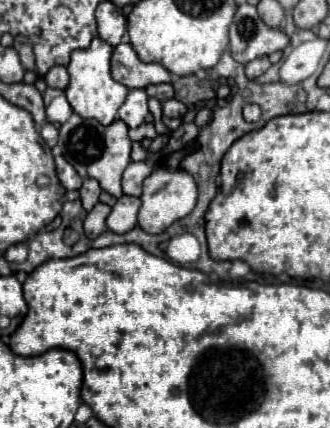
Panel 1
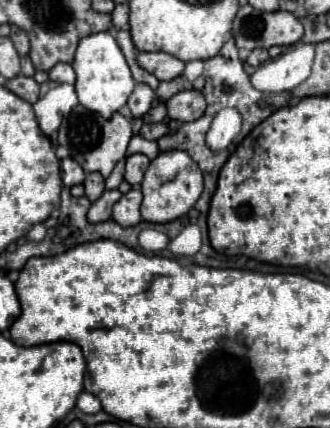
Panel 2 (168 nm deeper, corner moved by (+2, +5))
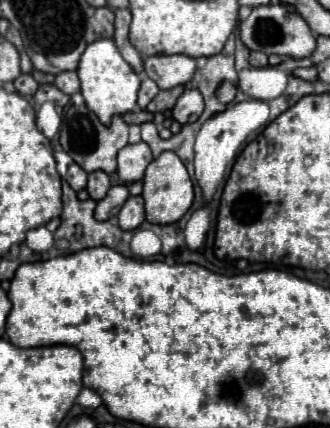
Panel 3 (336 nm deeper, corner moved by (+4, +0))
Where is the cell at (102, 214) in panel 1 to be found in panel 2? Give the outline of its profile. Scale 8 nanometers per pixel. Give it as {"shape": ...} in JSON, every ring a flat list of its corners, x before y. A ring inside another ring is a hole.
{"shape":[[104,191,104,195,92,203,90,211,88,211,88,219,90,223,102,223,106,219,110,219,112,215,112,207,114,203,122,197,120,191]]}

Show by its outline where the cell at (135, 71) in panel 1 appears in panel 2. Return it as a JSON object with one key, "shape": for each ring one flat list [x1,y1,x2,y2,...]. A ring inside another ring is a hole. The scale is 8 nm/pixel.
{"shape":[[138,53,136,61,142,69,152,73,158,81,170,81,184,71,184,63,168,53]]}

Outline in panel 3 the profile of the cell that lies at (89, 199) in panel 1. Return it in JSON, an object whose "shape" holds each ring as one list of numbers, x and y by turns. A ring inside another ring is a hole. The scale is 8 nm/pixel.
{"shape":[[96,170,96,172,92,172,92,174,88,176,88,186,86,186,86,190,88,190,88,194,90,194,92,200,96,200,96,202,102,200,102,198,106,196,108,188,110,188,110,176,108,176,106,172]]}

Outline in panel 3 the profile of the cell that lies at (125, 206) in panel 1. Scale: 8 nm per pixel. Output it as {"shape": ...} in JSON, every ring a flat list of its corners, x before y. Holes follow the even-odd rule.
{"shape":[[130,196,120,214,118,214,118,226,122,230,134,230,144,222,144,198,142,196]]}

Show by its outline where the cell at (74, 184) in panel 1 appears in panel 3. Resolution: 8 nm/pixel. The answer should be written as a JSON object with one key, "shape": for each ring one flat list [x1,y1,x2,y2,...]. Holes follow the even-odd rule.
{"shape":[[70,164,70,168,68,168,68,174,64,176,64,180,70,184,70,188,72,190,82,190,82,188,86,188,86,182,88,182,88,174,78,166,78,164]]}

